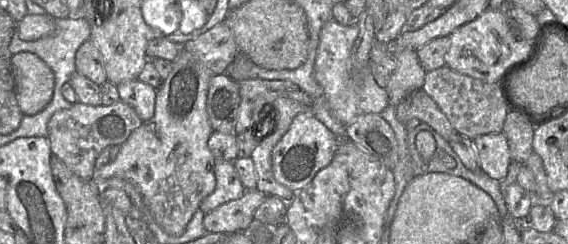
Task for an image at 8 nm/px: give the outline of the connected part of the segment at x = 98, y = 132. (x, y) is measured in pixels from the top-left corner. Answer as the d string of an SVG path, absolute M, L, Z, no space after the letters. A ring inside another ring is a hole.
M120 100L111 106L90 106L77 102L51 117L47 138L52 155L61 159L82 180L91 181L98 155L108 146L122 145L142 123L136 111Z

